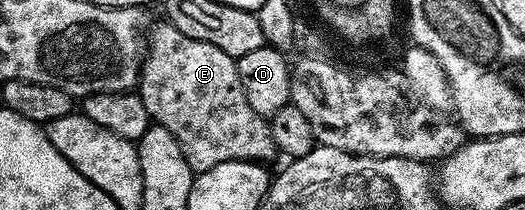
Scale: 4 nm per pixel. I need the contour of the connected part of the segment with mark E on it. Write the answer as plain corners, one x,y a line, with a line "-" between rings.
161,20
155,26
147,34
147,53
141,64
139,93
150,119
156,125
167,128
171,136
175,136
189,167
194,172
200,172
231,160
269,164
272,158
276,159
278,153
271,140
268,121
259,117
251,109
251,104
247,104
247,96
243,96
243,88
239,85
237,59
227,56
227,52
220,48
215,48
215,44
183,36
183,32
170,26
168,21

